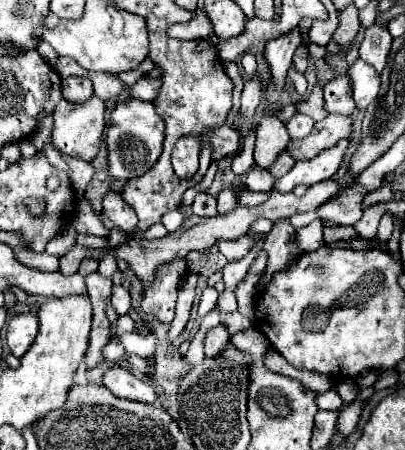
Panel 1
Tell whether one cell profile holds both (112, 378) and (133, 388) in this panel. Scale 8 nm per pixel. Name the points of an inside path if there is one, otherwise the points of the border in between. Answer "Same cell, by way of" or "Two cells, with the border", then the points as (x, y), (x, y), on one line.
Same cell, by way of (121, 385)

